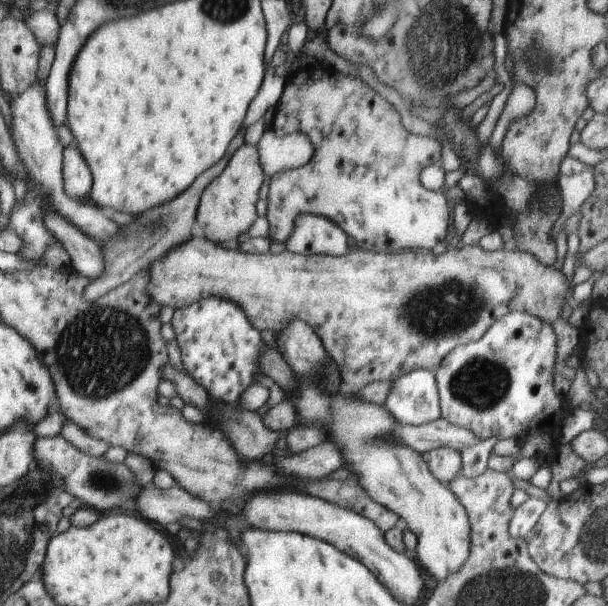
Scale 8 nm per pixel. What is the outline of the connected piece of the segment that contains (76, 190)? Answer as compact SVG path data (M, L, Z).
M74 141L63 149L63 168L61 169L66 195L81 200L91 192L93 177L84 157Z

